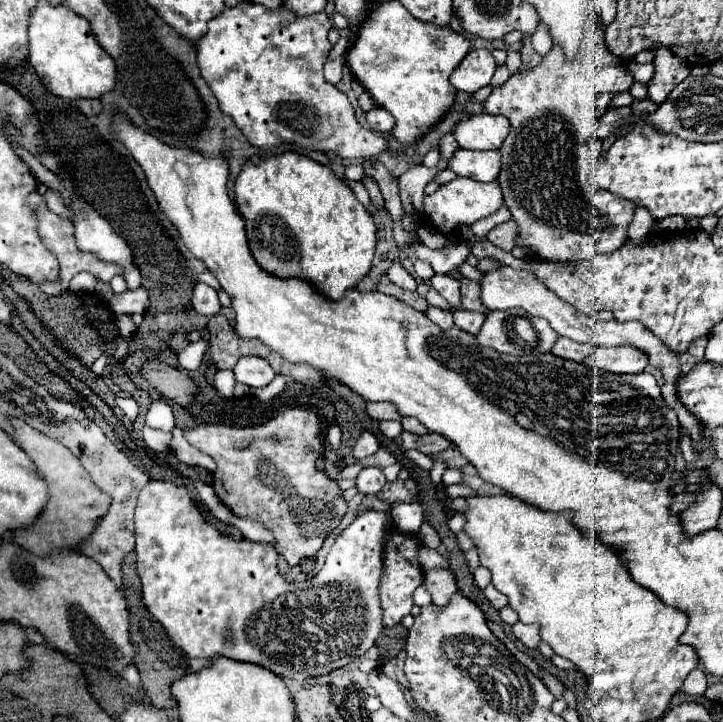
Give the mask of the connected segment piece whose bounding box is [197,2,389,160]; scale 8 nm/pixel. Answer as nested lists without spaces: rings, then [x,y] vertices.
[[[249,2],[225,8],[221,16],[209,22],[209,32],[197,42],[201,76],[217,96],[219,108],[235,120],[253,146],[271,150],[281,144],[297,144],[303,150],[335,152],[347,160],[371,160],[373,156],[389,152],[385,138],[369,128],[363,128],[355,118],[355,108],[349,98],[323,78],[323,64],[333,48],[327,40],[331,27],[331,16],[327,12],[295,16],[283,5],[272,10]]]

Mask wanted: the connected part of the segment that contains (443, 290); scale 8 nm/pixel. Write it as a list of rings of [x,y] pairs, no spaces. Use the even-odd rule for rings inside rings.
[[[435,274],[431,280],[431,286],[445,298],[449,300],[455,308],[461,308],[459,300],[461,300],[461,294],[459,294],[459,288],[461,288],[461,282],[453,276],[447,276],[447,274]]]

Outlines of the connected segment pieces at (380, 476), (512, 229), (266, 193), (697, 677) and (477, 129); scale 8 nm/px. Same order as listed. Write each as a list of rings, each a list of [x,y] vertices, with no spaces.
[[[363,468],[357,476],[357,490],[361,494],[377,494],[385,484],[385,474],[381,468]]]
[[[513,220],[503,222],[499,226],[493,228],[491,232],[493,236],[493,244],[505,252],[511,252],[515,248],[515,236],[517,236],[517,224]]]
[[[297,152],[265,158],[257,166],[247,162],[235,182],[233,192],[237,210],[245,220],[249,250],[265,272],[277,278],[309,280],[309,284],[329,300],[341,300],[343,292],[355,288],[357,282],[369,272],[377,246],[375,222],[365,206],[355,198],[347,182],[337,180],[327,166]]]
[[[697,668],[697,670],[693,670],[693,672],[687,676],[687,680],[685,680],[685,684],[683,684],[683,692],[689,694],[689,696],[701,696],[705,690],[707,690],[705,672]]]
[[[477,114],[459,122],[453,136],[465,150],[499,150],[505,134],[509,134],[509,120],[505,116]]]

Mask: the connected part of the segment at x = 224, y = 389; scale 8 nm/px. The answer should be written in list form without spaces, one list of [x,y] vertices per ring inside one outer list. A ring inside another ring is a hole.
[[[217,370],[215,374],[215,388],[223,396],[233,396],[233,386],[235,386],[235,376],[231,370]]]

